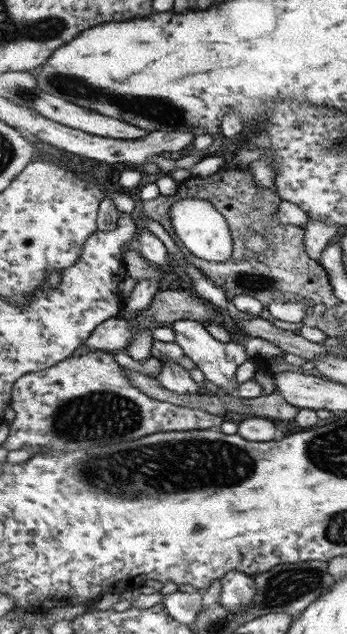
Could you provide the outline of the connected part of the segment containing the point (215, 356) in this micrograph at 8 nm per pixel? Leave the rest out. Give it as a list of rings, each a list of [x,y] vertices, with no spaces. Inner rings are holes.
[[[192,320],[172,322],[171,329],[176,333],[175,343],[180,345],[185,355],[192,359],[200,371],[203,371],[205,379],[219,385],[222,393],[235,395],[239,386],[236,382],[236,371],[238,371],[240,364],[249,359],[247,350],[243,348],[243,345],[234,342],[222,343],[210,335],[206,330],[206,324]]]

